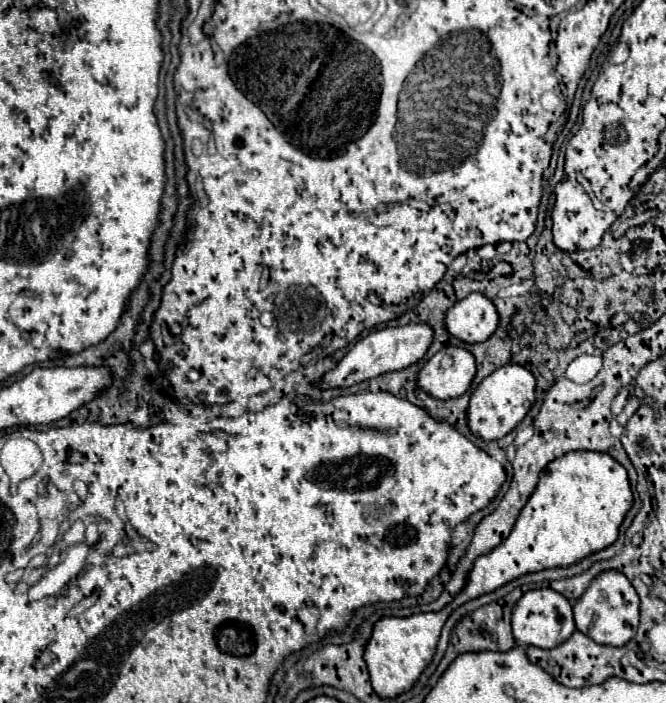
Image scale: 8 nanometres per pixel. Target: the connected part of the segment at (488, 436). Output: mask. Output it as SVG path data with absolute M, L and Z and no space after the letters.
M504 365L504 367L496 369L474 389L474 393L470 397L468 411L466 411L470 433L484 441L502 439L524 419L524 415L532 407L534 387L536 387L536 381L534 381L532 373L528 373L528 369L524 369L520 365Z

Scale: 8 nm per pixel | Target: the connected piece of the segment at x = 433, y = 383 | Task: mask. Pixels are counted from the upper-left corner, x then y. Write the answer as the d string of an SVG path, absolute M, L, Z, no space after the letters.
M448 347L426 361L416 383L424 393L436 399L452 399L470 387L474 373L476 363L472 353L460 347Z

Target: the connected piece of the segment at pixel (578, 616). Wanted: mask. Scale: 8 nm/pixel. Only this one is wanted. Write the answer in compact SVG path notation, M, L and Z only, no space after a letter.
M616 569L602 571L594 577L590 587L584 591L584 595L574 603L576 629L600 645L612 645L602 641L602 633L608 631L608 619L614 619L614 617L622 619L626 613L630 613L630 617L636 617L636 623L638 623L638 607L640 607L640 599L632 583L628 581L628 577Z

